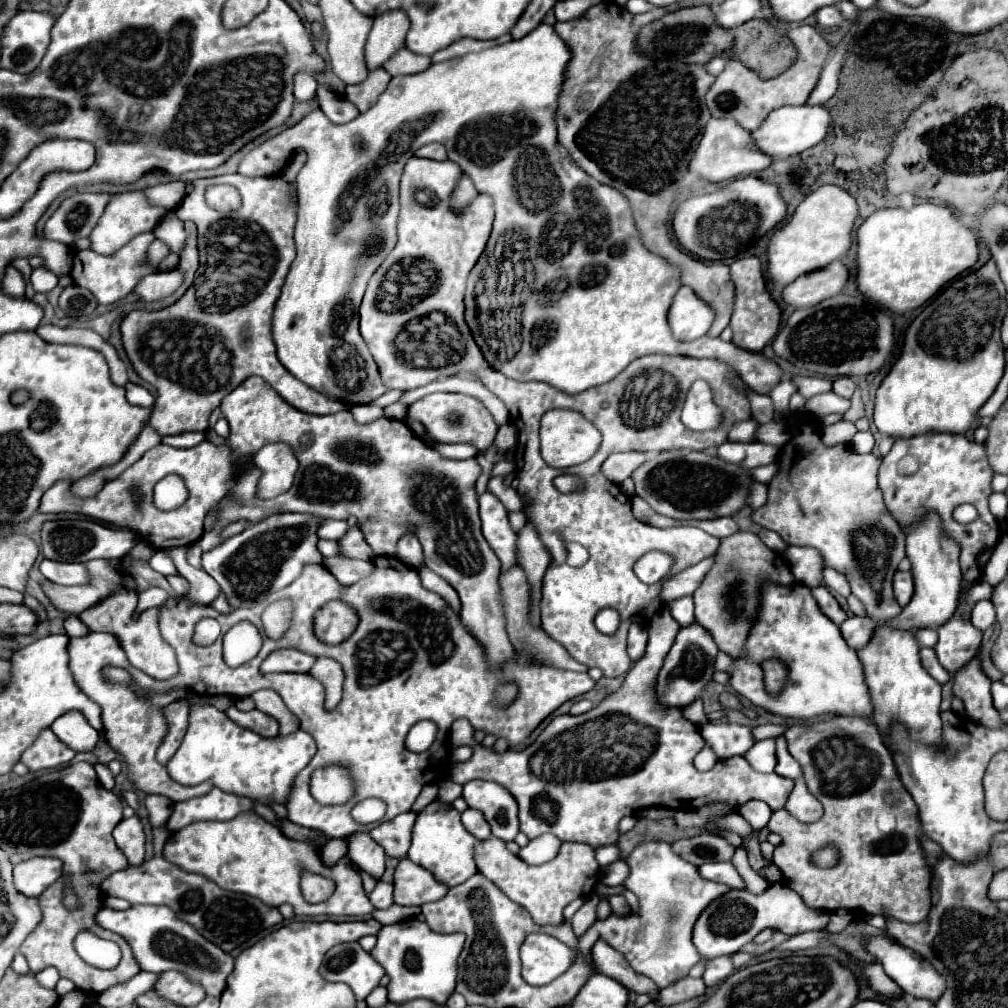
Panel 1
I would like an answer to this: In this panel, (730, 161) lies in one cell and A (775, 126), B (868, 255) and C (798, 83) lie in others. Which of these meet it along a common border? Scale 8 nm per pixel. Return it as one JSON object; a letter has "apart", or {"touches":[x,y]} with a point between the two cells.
{"A":{"touches":[759,148]},"B":"apart","C":{"touches":[740,124]}}

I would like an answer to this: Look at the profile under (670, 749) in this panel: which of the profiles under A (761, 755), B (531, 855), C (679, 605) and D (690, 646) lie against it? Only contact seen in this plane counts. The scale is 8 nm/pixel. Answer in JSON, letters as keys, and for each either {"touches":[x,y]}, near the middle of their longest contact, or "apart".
{"A":{"touches":[754,768]},"B":{"touches":[548,833]},"C":{"touches":[672,616]},"D":{"touches":[657,675]}}

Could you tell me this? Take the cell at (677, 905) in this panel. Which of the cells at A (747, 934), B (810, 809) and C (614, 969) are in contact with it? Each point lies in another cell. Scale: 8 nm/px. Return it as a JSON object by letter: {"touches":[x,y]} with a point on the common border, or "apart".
{"A":{"touches":[697,918]},"B":"apart","C":{"touches":[625,958]}}

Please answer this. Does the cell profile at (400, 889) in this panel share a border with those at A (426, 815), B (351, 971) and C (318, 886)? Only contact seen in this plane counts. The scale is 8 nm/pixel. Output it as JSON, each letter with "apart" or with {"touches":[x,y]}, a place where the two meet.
{"A":{"touches":[427,870]},"B":"apart","C":"apart"}

